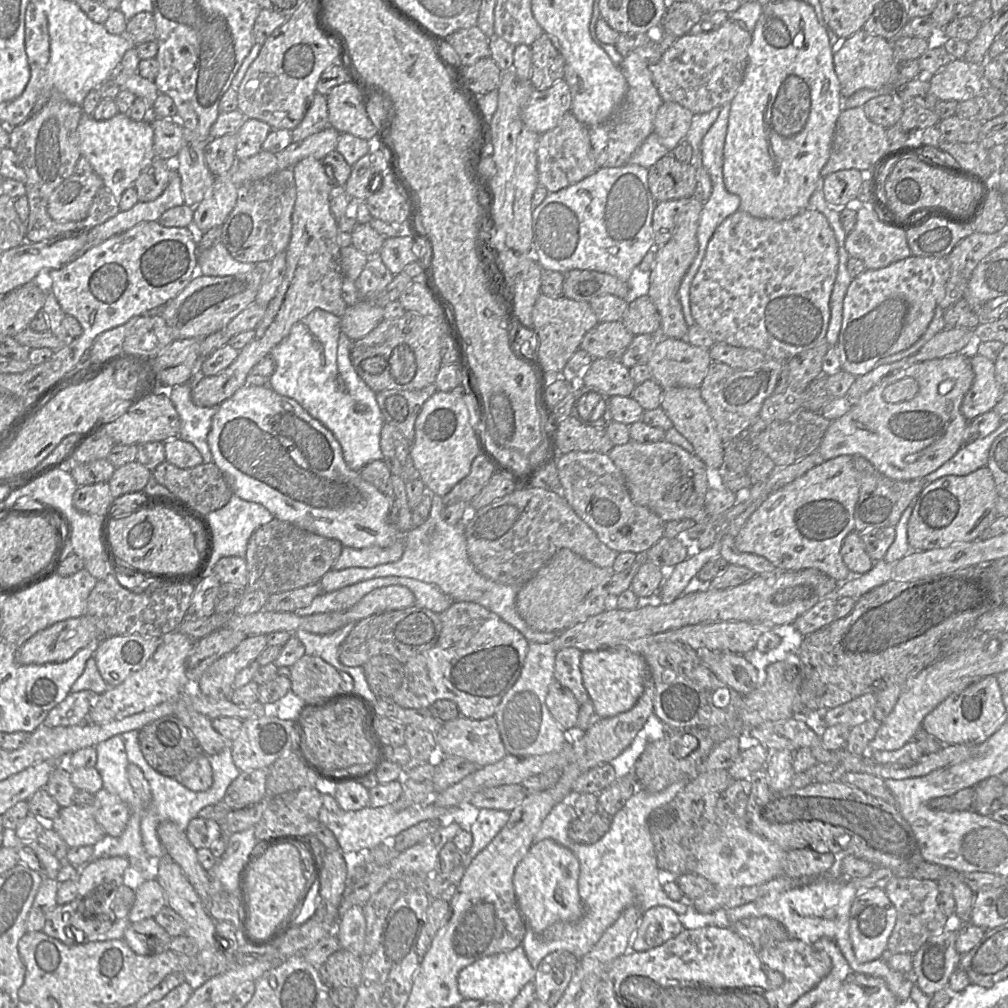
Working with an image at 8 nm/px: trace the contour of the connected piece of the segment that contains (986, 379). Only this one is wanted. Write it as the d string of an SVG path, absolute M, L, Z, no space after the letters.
M970 353L970 363L974 380L963 398L960 409L968 421L992 411L1006 391L1006 386L996 377L993 361Z

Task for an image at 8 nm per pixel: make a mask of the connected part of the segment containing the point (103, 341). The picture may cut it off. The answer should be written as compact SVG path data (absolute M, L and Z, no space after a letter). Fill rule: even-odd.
M140 315L133 316L123 325L109 329L97 336L88 351L93 363L91 367L103 365L109 360L116 358L116 354L123 351L123 341L126 337L126 331L134 325L139 317Z

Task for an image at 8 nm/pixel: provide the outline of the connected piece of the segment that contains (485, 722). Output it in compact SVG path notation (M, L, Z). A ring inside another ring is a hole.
M459 716L443 722L436 734L438 751L444 756L457 756L474 763L478 768L493 764L504 758L508 753L504 747L495 717L473 720Z

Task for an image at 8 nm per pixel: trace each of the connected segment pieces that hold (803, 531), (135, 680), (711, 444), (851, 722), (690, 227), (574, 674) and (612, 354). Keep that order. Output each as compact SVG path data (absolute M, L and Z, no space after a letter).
M841 455L811 468L770 493L734 535L741 552L760 555L778 570L815 568L842 583L851 574L840 554L845 536L854 531L859 480L850 455Z
M177 629L164 635L160 638L157 650L141 669L130 674L119 685L109 687L102 694L94 695L94 701L83 723L102 724L120 720L163 702L176 701L180 694L191 687L186 677L185 662L194 642L195 640Z
M673 387L663 389L660 407L671 419L677 431L692 444L694 454L705 463L710 472L721 471L724 458L724 442L718 434L709 408L701 396L700 388Z
M868 693L848 703L824 711L826 727L844 724L850 728L874 718L876 694Z
M698 194L688 199L688 203L679 216L679 221L672 237L663 247L659 248L651 269L648 296L651 298L660 314L659 333L666 338L684 339L688 332L688 326L683 315L678 291L683 277L698 252L697 230L703 204L704 202Z
M564 648L557 652L554 664L555 681L567 687L580 706L590 701L582 680L580 667L582 655L583 652L577 648Z
M622 321L599 322L585 334L579 349L587 351L594 359L620 360L634 336Z

